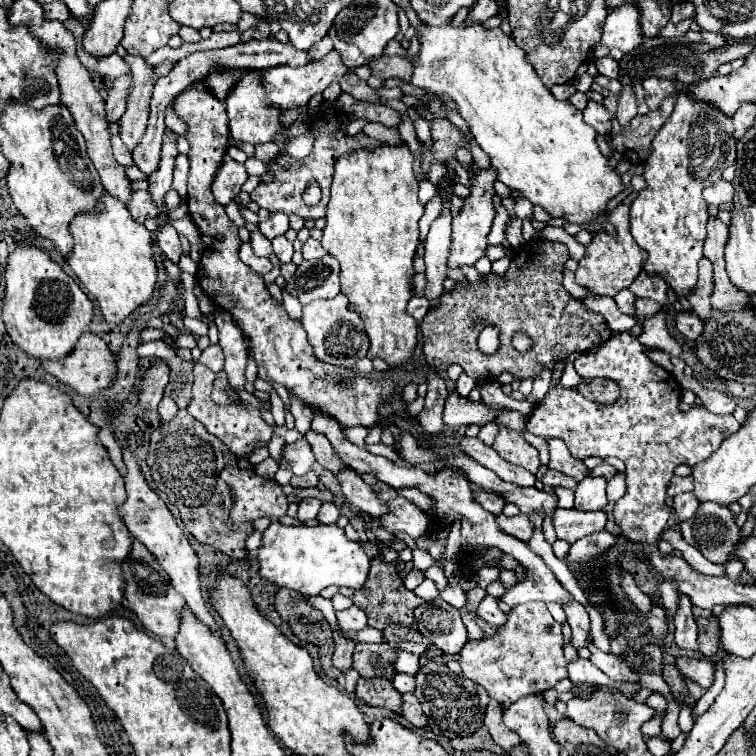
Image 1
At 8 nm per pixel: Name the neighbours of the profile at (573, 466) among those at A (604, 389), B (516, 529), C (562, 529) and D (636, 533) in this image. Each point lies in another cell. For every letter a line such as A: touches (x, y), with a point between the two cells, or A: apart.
A: apart
B: apart
C: apart
D: touches (565, 446)

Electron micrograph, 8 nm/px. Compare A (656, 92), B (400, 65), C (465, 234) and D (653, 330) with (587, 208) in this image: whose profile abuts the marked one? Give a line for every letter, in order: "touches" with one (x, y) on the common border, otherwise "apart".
A: apart
B: touches (412, 72)
C: touches (495, 172)
D: apart

